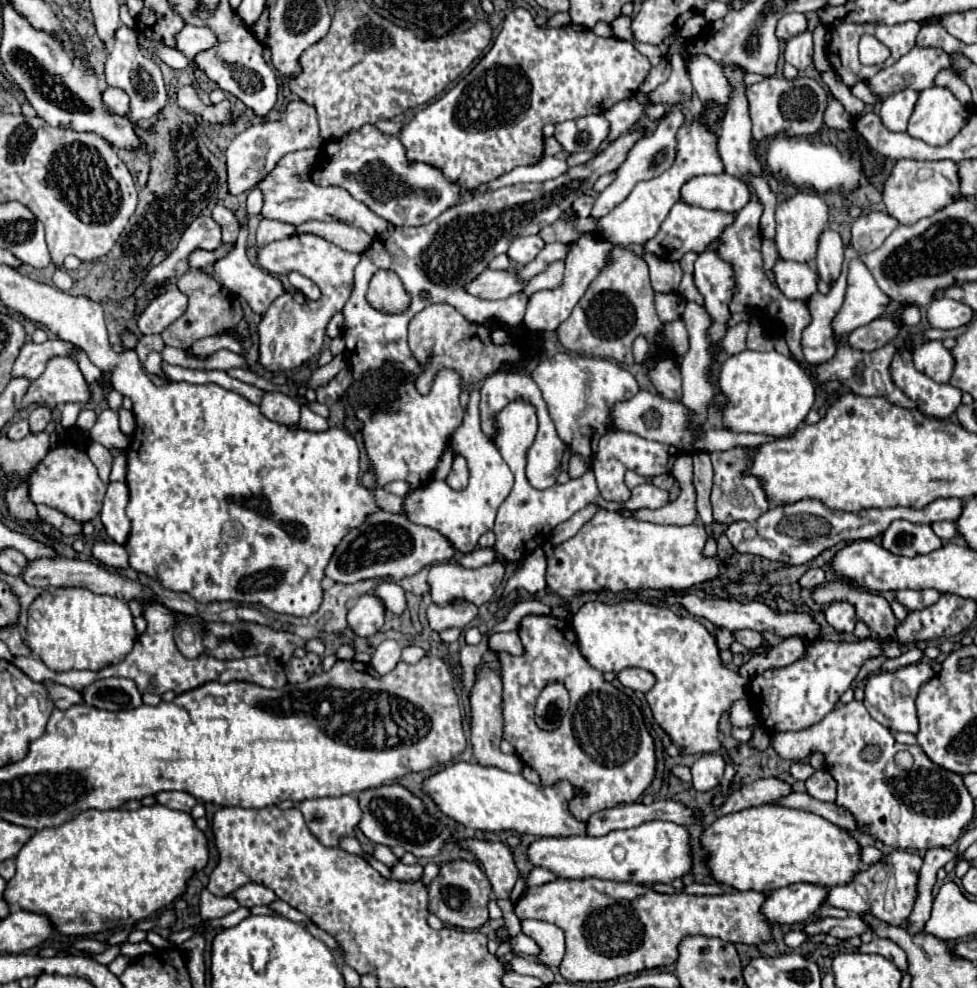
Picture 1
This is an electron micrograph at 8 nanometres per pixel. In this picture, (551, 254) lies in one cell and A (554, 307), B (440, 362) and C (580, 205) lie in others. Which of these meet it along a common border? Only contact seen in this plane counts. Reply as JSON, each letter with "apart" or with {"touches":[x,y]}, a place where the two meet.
{"A":{"touches":[568,252]},"B":"apart","C":"apart"}

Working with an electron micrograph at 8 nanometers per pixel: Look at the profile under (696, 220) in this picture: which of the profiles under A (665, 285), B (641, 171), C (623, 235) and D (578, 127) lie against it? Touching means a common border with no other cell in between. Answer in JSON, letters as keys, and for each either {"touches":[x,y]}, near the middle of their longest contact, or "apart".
{"A":{"touches":[660,258]},"B":"apart","C":{"touches":[662,222]},"D":"apart"}

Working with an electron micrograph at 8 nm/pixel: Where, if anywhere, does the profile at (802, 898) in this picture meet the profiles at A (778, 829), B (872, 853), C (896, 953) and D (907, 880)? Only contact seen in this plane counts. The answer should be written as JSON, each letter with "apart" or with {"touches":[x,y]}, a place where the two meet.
{"A":{"touches":[799,882]},"B":"apart","C":"apart","D":{"touches":[827,895]}}

